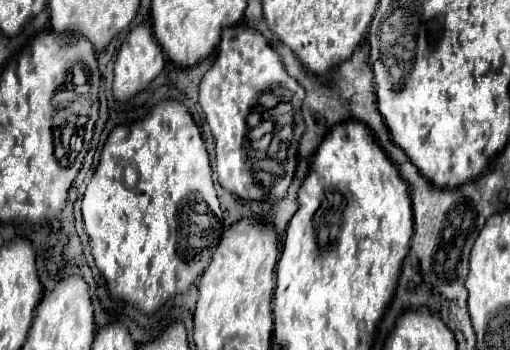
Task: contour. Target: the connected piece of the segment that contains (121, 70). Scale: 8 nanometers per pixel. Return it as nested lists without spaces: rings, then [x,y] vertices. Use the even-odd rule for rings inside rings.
[[[147,22],[135,26],[125,42],[121,44],[119,48],[119,54],[117,54],[117,60],[115,60],[115,82],[113,82],[113,96],[117,100],[129,100],[135,92],[143,90],[165,66],[165,54],[161,50],[161,46],[157,44],[153,32],[151,32],[151,26]]]

